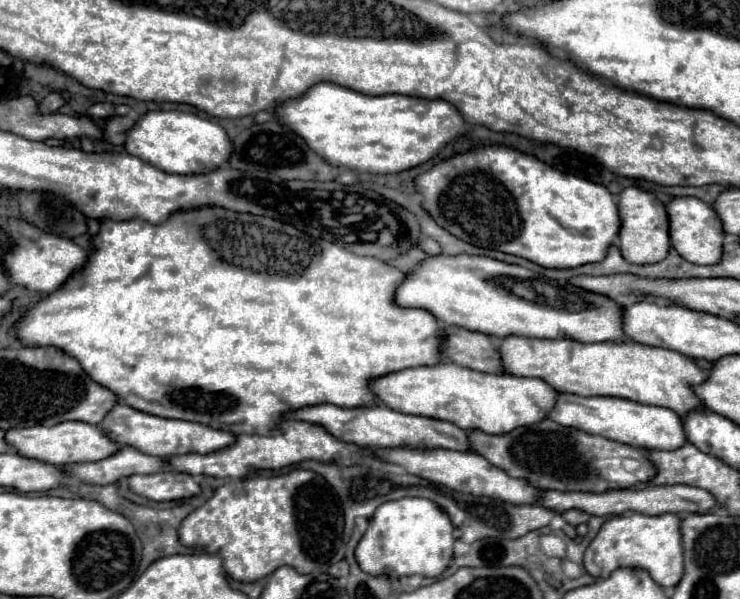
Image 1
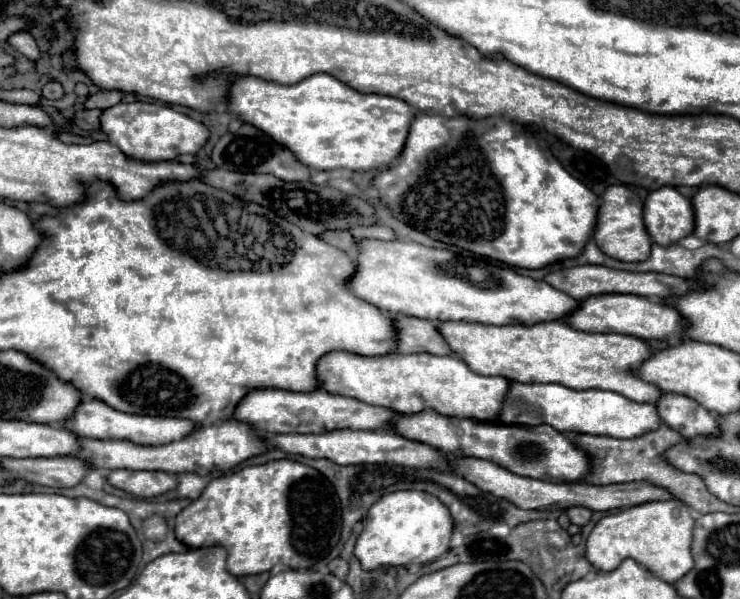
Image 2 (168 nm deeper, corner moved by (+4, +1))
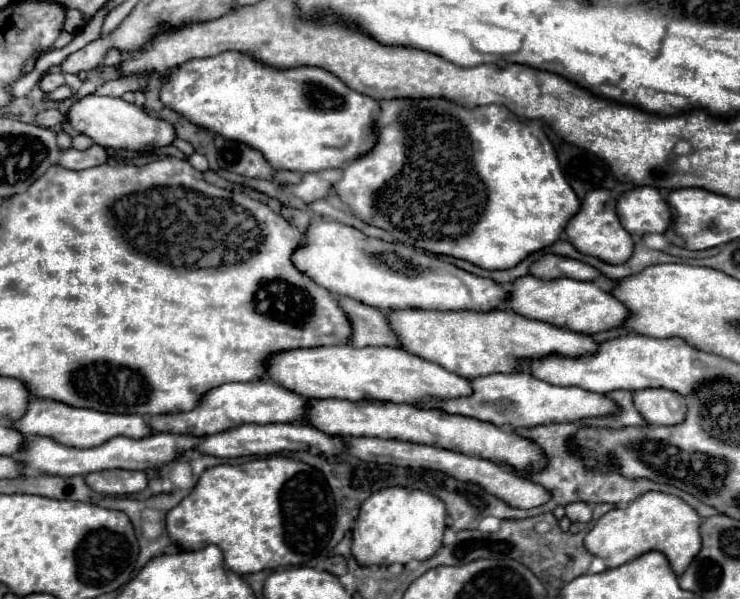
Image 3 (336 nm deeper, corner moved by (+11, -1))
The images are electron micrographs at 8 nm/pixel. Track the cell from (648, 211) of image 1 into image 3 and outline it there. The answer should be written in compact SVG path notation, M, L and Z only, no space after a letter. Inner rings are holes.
M594 189L584 197L580 211L566 225L566 235L568 235L568 241L580 253L598 257L598 259L602 259L606 263L612 263L612 265L626 263L632 257L634 239L622 227L622 223L618 219L618 213L616 213L616 197L608 189Z

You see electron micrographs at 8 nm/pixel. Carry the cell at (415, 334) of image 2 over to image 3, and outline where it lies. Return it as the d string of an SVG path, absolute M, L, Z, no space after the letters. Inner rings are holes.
M338 297L340 307L346 311L352 323L352 341L354 347L402 347L398 335L392 331L388 323L388 315L380 309L368 307L360 301Z

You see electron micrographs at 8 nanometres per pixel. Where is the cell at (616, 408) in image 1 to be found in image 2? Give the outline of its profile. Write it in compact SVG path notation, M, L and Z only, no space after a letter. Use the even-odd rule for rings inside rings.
M511 381L509 391L503 401L503 411L499 421L505 425L551 425L561 433L591 433L591 435L609 435L609 437L637 437L655 429L661 423L655 405L635 403L615 391L587 389L575 391L559 383L517 383Z

